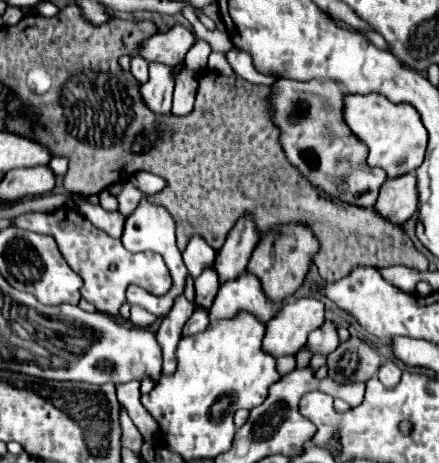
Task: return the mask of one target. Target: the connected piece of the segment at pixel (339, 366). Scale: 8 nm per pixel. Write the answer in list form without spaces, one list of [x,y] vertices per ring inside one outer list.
[[[350,336],[328,354],[326,364],[330,368],[328,376],[336,382],[366,382],[378,372],[382,358],[364,340]]]

